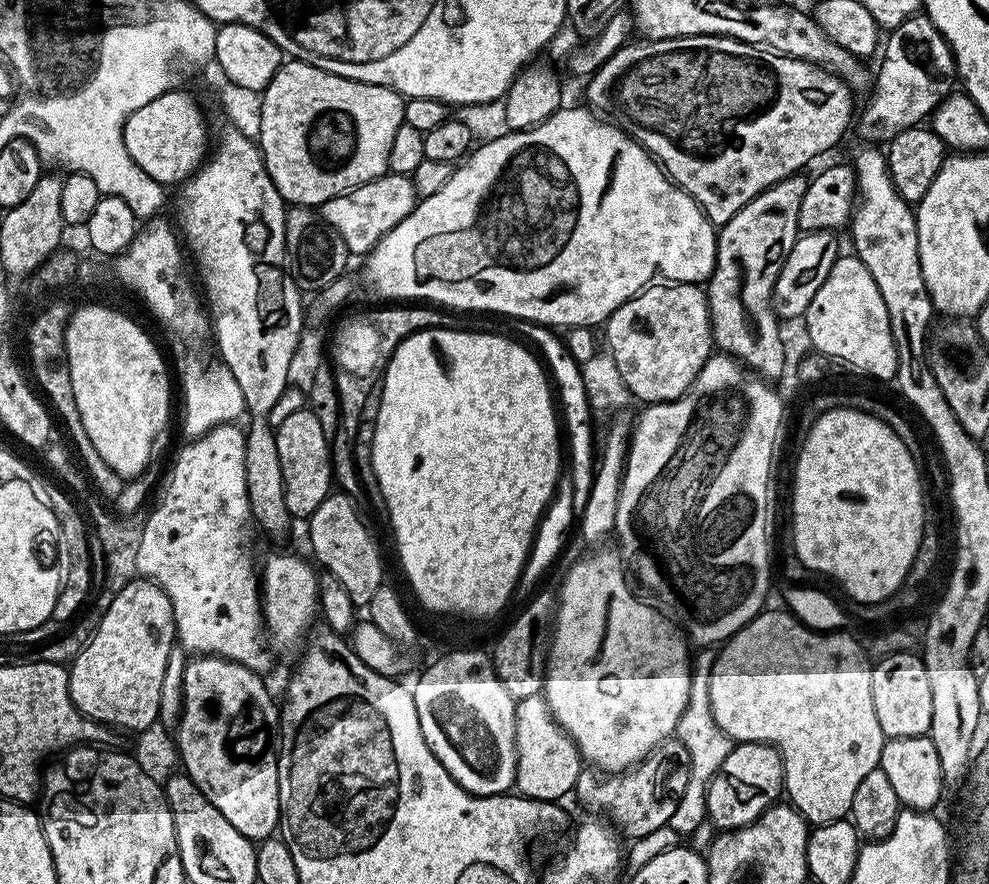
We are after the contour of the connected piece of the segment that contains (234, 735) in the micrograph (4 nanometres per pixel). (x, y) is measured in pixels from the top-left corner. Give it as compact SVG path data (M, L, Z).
M196 656L189 659L185 666L184 674L184 703L180 712L179 723L174 728L174 743L178 749L178 760L187 774L200 791L207 795L216 809L248 840L259 842L269 839L279 829L280 826L280 795L278 794L278 737L280 734L280 708L278 700L268 693L268 688L264 685L265 677L258 672L251 672L246 666L235 664L229 660L223 660L220 656Z

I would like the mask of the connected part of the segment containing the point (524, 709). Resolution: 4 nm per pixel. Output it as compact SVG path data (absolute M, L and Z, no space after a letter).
M543 695L534 698L522 698L516 701L514 714L514 742L516 743L516 783L515 791L531 800L563 801L563 796L573 791L578 782L578 774L582 767L582 757L572 741L562 729L560 723L552 716Z

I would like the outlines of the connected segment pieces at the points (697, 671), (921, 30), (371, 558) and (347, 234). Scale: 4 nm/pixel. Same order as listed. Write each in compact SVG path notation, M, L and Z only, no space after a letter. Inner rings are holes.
M712 660L695 661L692 669L692 685L690 686L690 698L686 702L686 710L682 710L682 718L678 722L674 736L686 746L686 754L690 754L690 779L686 784L686 791L682 796L678 807L670 818L669 829L684 836L690 836L702 822L706 820L707 808L705 806L705 794L708 783L719 772L722 762L726 762L726 754L734 747L734 742L714 722L714 714L710 710L710 674L712 673Z
M927 14L906 18L906 22L891 29L887 33L879 60L880 69L874 72L872 101L865 106L864 113L858 116L860 136L864 139L861 141L872 146L883 145L902 134L902 130L917 127L927 121L942 101L953 95L955 88L952 87L958 84L956 59L952 57L946 38L942 38Z
M333 491L322 502L322 506L318 506L318 510L314 510L314 514L307 517L306 524L308 524L308 540L312 543L313 554L316 555L315 563L342 584L356 606L366 606L370 598L374 598L374 594L378 594L378 590L385 587L386 580L384 580L384 560L380 557L380 548L376 545L371 530L364 525L364 520L356 509L356 503L353 497L347 496L344 492Z
M385 174L357 188L349 188L341 196L330 198L319 205L318 211L327 224L342 234L349 253L353 257L364 258L387 232L394 230L402 218L415 210L417 203L416 187L411 176Z

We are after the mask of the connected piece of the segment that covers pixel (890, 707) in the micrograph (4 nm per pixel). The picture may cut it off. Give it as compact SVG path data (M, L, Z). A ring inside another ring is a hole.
M915 651L890 653L884 659L877 659L870 678L870 690L874 698L874 714L878 714L878 726L882 726L885 737L910 738L931 733L934 701L930 695L930 674L926 674L924 661Z

